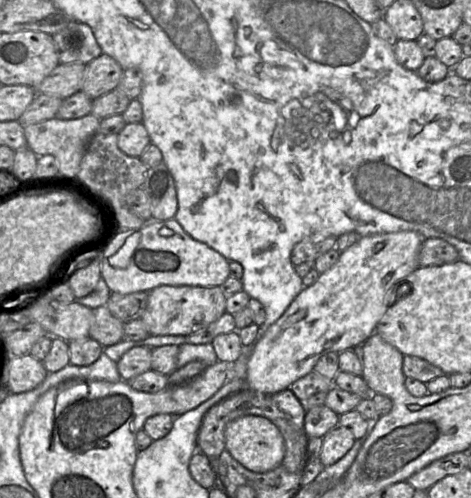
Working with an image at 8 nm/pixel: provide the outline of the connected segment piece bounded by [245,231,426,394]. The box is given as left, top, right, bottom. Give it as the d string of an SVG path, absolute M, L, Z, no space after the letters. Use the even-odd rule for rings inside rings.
M415 231L372 234L362 236L342 251L337 262L320 274L314 284L304 287L283 315L249 348L246 389L265 394L280 392L313 371L322 355L362 346L375 332L377 324L388 309L392 287L419 267L419 252L425 239L426 237Z

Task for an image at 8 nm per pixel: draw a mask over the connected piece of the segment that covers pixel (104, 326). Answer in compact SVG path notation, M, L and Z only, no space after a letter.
M106 306L92 310L92 324L89 337L103 347L108 347L122 341L124 323L114 317Z

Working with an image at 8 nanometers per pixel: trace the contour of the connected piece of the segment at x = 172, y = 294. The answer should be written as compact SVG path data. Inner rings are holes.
M162 285L149 292L141 319L152 336L188 336L219 319L226 312L226 298L221 286Z

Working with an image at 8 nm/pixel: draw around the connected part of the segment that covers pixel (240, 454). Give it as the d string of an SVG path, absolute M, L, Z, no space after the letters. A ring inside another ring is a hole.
M247 415L231 421L225 428L225 448L243 467L255 473L273 470L282 462L285 443L279 429L267 418Z

